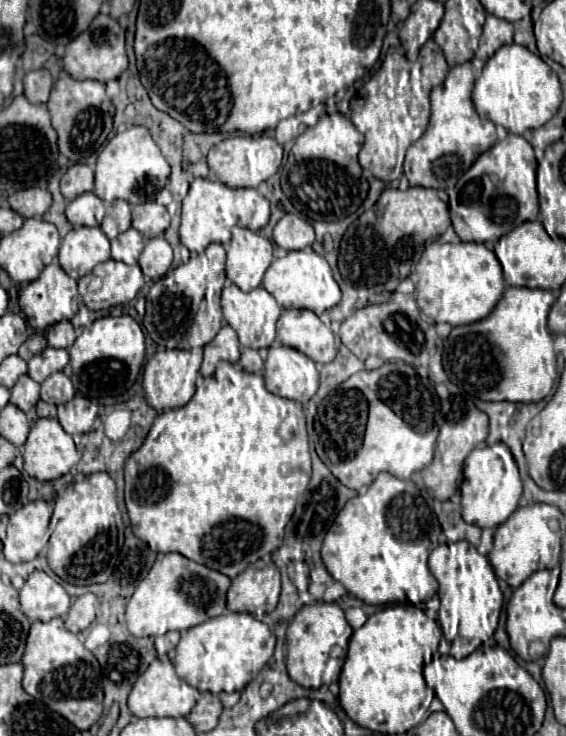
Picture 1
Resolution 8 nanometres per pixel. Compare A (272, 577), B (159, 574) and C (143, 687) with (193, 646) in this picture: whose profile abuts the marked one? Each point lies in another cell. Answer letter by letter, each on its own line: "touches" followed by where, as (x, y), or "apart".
A: touches (249, 613)
B: touches (200, 623)
C: touches (184, 679)

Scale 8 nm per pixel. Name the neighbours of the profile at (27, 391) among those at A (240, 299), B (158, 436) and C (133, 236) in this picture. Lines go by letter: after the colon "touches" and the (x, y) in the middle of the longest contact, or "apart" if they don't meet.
A: apart
B: apart
C: apart

